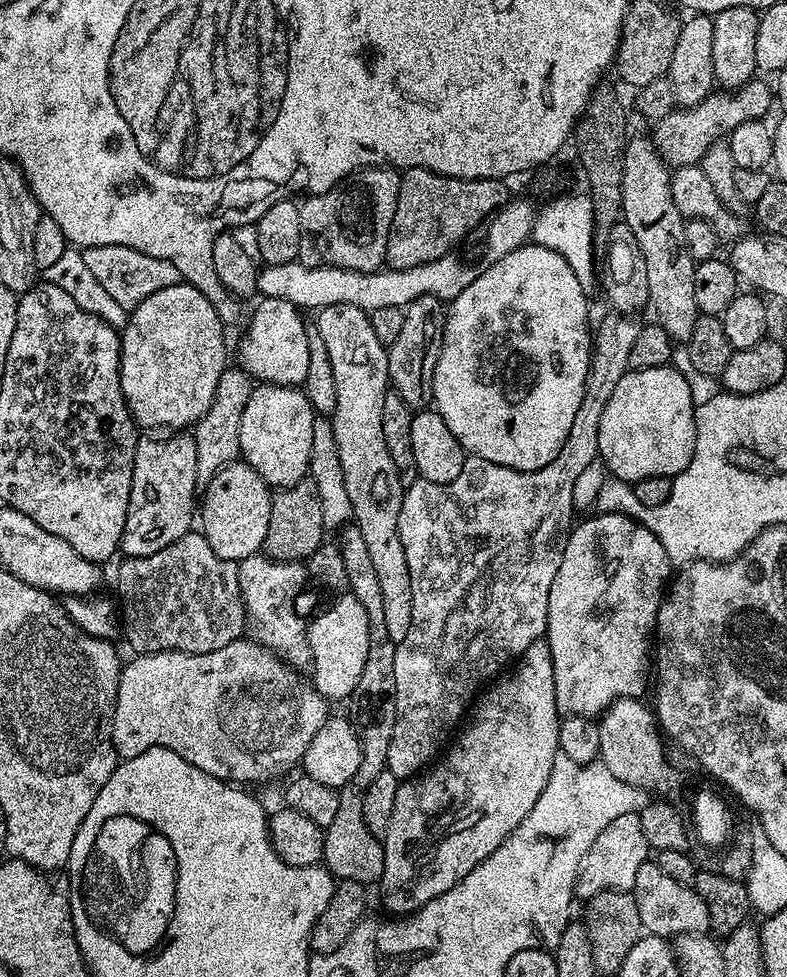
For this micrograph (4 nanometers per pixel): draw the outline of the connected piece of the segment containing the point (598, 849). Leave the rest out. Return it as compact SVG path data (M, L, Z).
M630 812L622 814L622 818L614 818L614 822L610 822L610 826L606 826L606 830L598 834L598 838L594 838L590 850L582 858L575 895L587 902L600 892L631 892L638 866L646 863L648 855L650 856L650 849L646 834L642 834L639 815Z

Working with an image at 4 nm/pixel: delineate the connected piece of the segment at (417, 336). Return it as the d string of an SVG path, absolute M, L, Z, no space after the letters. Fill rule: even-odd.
M427 294L417 295L414 302L410 302L404 311L404 321L402 330L399 331L398 338L392 344L387 345L388 349L388 382L391 391L396 392L402 402L413 410L424 410L432 404L432 387L434 386L434 366L438 366L438 354L442 346L444 337L444 318L446 315L445 305L441 297L430 296Z

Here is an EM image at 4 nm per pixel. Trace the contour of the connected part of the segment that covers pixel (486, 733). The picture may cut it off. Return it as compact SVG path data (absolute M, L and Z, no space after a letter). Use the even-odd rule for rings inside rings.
M541 638L530 642L530 646L526 646L526 650L522 653L520 659L515 661L511 671L500 679L497 679L495 683L491 685L493 688L490 689L488 693L486 693L487 691L483 693L483 696L485 695L484 701L481 702L480 709L477 710L476 717L472 720L472 725L470 725L460 737L457 735L455 739L451 741L447 751L445 751L431 767L421 771L410 780L401 780L398 786L398 794L394 794L394 814L390 814L390 826L386 830L386 834L382 837L384 846L384 869L382 870L382 878L378 881L380 896L384 899L385 906L392 911L389 913L391 913L393 917L404 918L411 913L420 911L422 906L426 906L431 900L438 898L442 894L446 894L446 890L450 890L458 882L462 882L462 878L466 878L466 874L470 874L470 870L477 868L487 856L500 851L504 841L507 840L508 837L516 831L516 827L528 817L530 810L534 810L534 802L538 802L538 794L542 794L542 790L550 778L550 770L554 766L554 758L560 752L558 730L560 729L562 716L561 713L556 710L554 662L552 661L547 639Z

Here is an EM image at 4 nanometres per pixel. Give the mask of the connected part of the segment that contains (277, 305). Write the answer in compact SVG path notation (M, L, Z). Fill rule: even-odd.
M265 296L255 301L256 309L248 320L248 333L240 340L239 367L243 368L253 381L266 384L281 384L287 388L303 385L306 378L306 369L310 363L310 346L306 342L309 325L304 324L301 309L294 307L282 298Z

